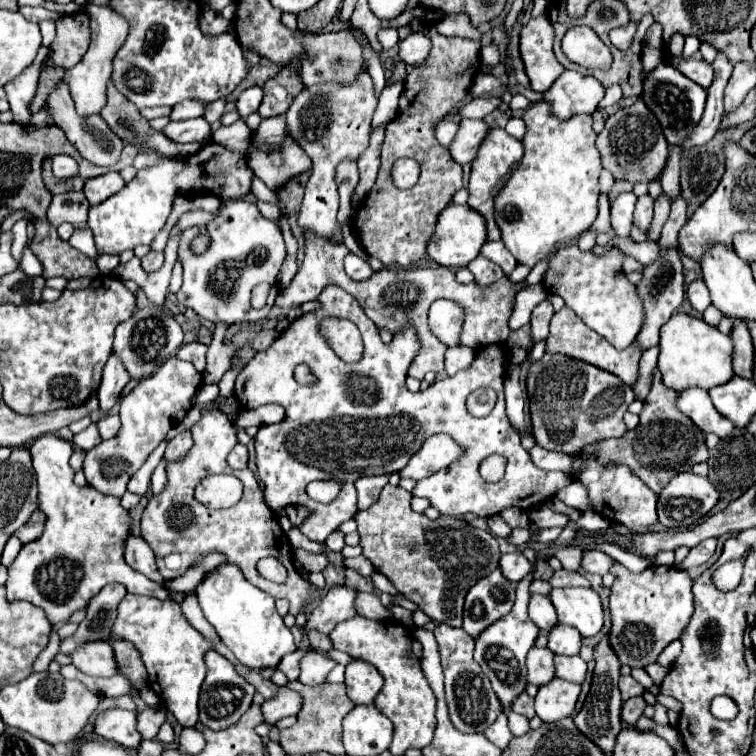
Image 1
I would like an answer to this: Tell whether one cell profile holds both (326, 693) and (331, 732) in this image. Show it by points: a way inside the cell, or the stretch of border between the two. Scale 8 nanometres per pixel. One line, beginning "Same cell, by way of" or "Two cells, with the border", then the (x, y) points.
Same cell, by way of (326, 713)

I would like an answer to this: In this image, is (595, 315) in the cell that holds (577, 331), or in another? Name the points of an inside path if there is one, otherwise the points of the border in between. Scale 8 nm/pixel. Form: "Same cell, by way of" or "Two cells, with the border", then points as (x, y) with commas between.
Two cells, with the border (565, 306), (572, 309), (590, 329), (602, 335), (616, 349), (624, 350), (629, 347), (629, 344), (633, 344)

